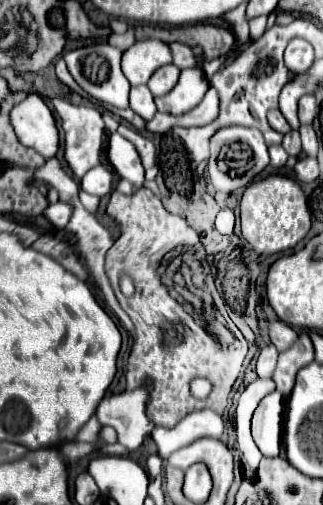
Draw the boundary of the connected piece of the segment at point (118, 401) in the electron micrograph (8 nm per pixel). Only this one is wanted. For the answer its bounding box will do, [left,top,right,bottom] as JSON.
[96,378,154,450]

